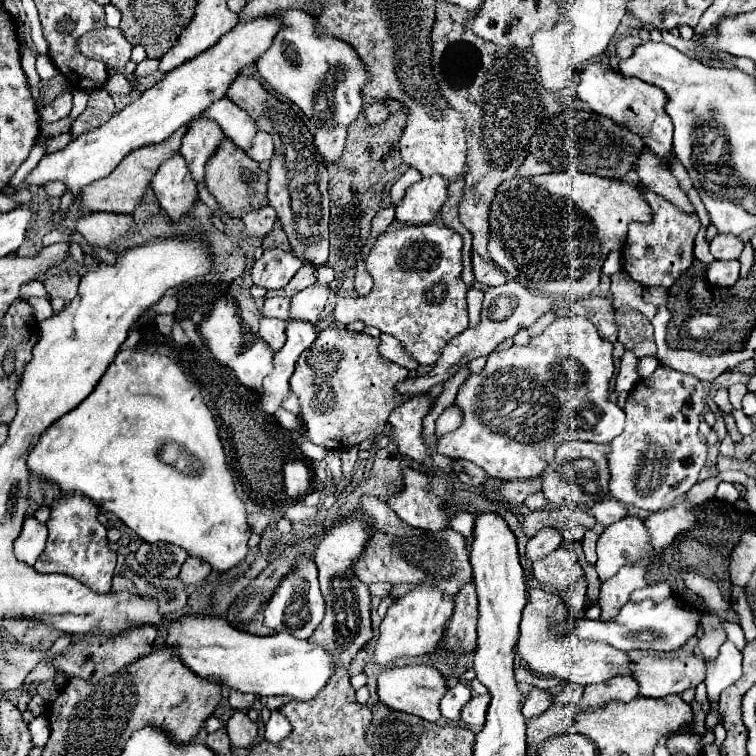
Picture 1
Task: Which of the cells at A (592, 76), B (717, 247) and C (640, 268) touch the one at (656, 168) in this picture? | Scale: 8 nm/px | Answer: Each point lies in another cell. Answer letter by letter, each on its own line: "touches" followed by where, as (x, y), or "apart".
A: touches (650, 151)
B: apart
C: touches (669, 202)

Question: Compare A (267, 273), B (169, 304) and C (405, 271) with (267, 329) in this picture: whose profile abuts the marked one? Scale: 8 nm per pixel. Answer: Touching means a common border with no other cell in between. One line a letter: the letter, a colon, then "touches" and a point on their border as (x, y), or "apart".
A: apart
B: apart
C: apart

